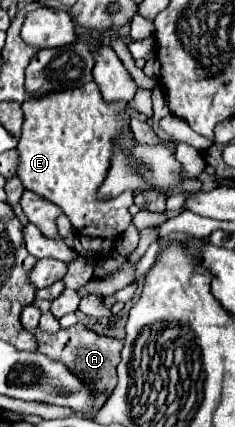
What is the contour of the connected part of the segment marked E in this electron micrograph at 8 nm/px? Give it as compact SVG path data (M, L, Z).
M94 81L86 83L84 87L72 89L72 91L60 91L46 97L28 97L22 103L24 109L24 127L22 137L16 147L18 151L18 169L16 175L20 177L24 189L34 191L36 195L44 197L46 201L58 205L66 217L70 219L72 227L78 235L92 237L92 239L118 239L128 225L132 223L132 215L128 213L128 207L132 205L132 193L124 191L112 199L98 197L98 189L104 183L110 161L114 155L114 145L132 147L136 141L130 131L130 117L126 115L126 101L104 101L98 85Z

